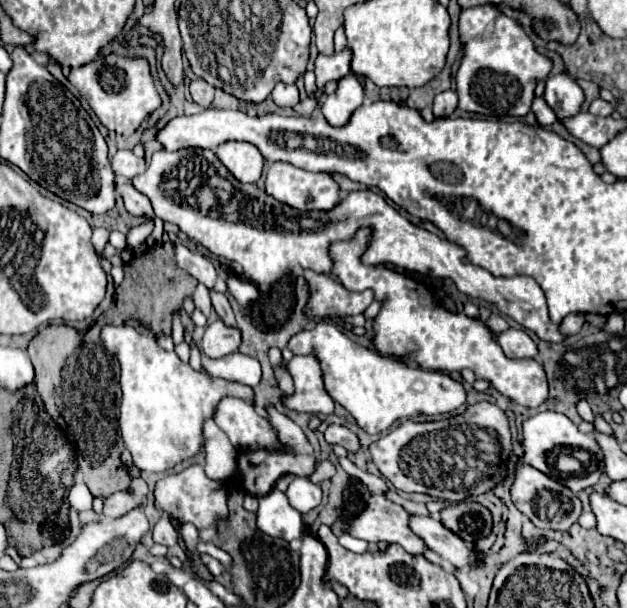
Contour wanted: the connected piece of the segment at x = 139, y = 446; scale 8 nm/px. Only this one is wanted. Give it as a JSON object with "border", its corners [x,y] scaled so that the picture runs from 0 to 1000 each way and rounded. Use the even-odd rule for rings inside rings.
{"border":[[[166,538],[163,558],[191,597],[195,663],[188,696],[198,732],[223,775],[258,778],[290,755],[313,748],[322,729],[322,692],[338,686],[351,653],[370,650],[389,660],[402,660],[405,653],[402,637],[313,613],[278,577],[265,581],[246,554],[220,548],[214,538]]]}

